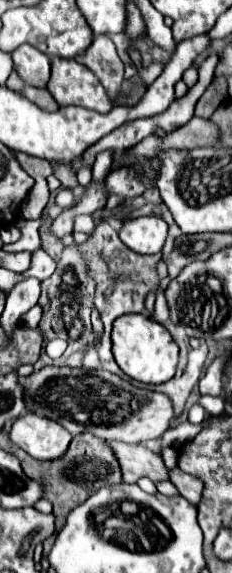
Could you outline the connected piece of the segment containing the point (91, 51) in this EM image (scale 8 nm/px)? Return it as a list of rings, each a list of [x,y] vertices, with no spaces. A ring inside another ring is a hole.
[[[107,35],[95,37],[91,47],[85,53],[77,55],[75,61],[91,69],[101,81],[101,85],[105,87],[107,95],[111,99],[117,99],[123,81],[123,63],[115,51],[113,41]]]

